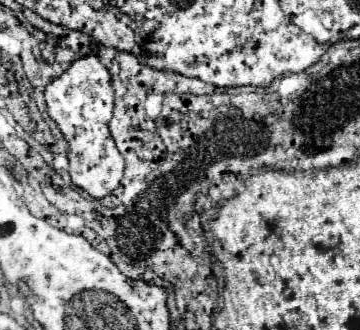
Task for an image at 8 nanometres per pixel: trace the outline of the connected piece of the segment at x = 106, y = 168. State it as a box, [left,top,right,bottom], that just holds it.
[45,56,125,198]

